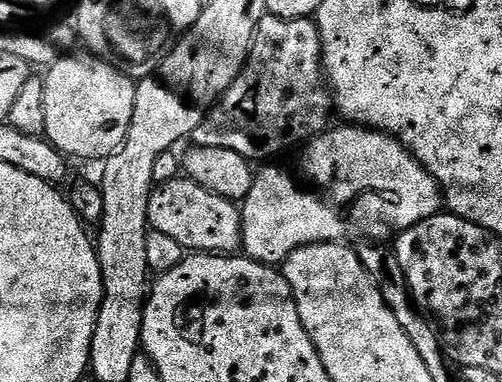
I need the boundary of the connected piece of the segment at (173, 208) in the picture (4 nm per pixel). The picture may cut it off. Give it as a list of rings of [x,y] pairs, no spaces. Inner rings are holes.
[[[178,175],[171,181],[160,182],[154,188],[152,195],[149,196],[147,215],[152,232],[162,233],[171,239],[175,239],[175,243],[182,245],[186,251],[233,255],[241,249],[241,211],[238,202],[229,201],[225,197],[215,195],[184,176]]]

